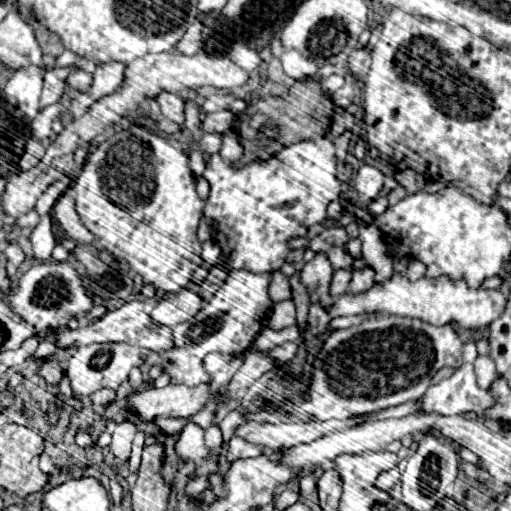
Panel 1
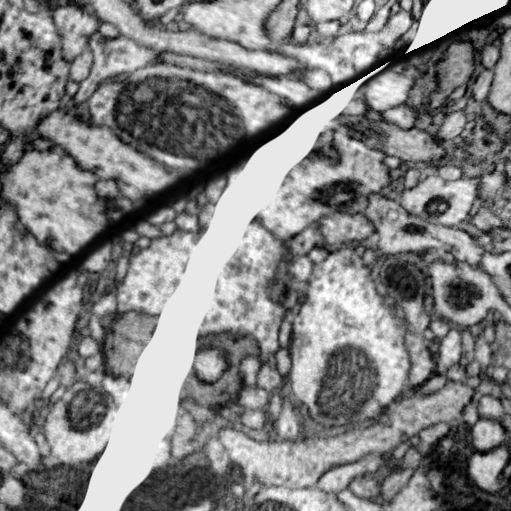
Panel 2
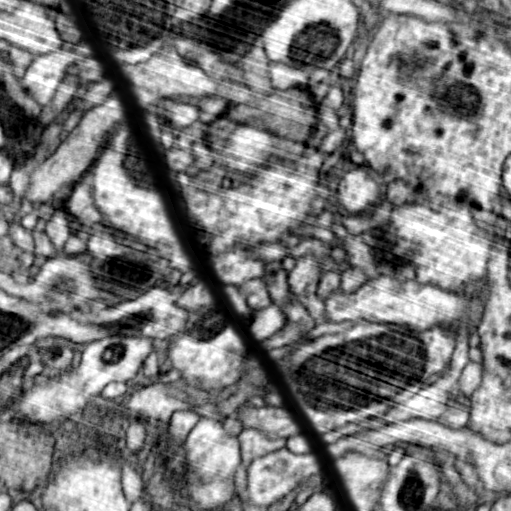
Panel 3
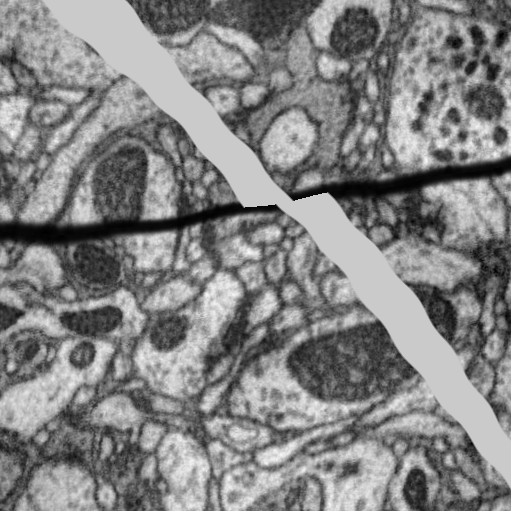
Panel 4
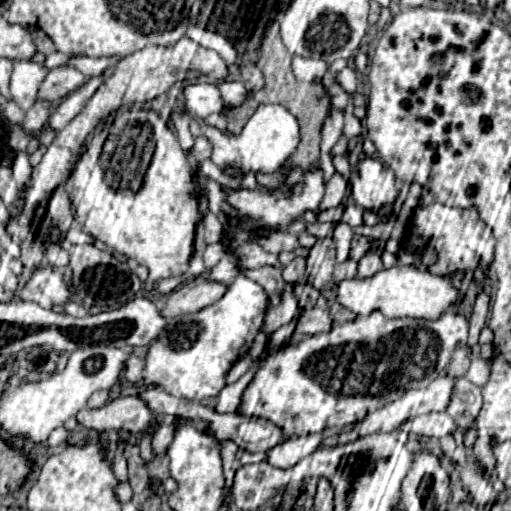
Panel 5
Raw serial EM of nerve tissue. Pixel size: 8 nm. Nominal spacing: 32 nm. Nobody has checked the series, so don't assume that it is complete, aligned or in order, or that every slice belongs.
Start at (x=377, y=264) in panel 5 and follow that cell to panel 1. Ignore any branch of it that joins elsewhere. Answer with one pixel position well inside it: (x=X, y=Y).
(x=364, y=279)

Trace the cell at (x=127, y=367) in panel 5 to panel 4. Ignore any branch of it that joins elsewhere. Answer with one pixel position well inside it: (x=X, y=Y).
(x=119, y=369)

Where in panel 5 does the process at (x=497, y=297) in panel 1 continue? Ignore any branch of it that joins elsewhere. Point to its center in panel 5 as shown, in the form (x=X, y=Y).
(x=401, y=292)

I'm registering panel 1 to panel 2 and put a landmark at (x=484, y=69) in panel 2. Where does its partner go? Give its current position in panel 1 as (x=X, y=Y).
(x=123, y=507)

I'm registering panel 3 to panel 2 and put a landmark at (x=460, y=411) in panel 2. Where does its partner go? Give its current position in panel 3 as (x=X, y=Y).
(x=28, y=179)

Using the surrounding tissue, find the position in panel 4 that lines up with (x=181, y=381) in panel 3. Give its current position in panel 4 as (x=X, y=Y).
(x=148, y=389)

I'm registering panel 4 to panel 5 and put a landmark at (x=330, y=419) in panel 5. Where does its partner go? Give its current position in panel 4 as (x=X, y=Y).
(x=315, y=420)

